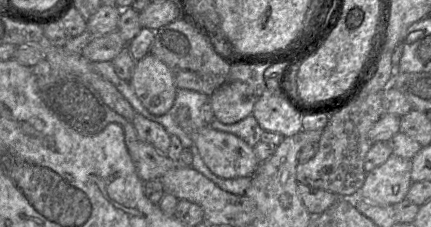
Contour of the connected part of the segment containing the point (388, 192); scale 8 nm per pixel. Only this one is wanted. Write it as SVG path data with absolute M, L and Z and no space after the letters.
M392 153L388 160L366 174L359 197L372 204L394 205L407 196L411 187L412 160Z

